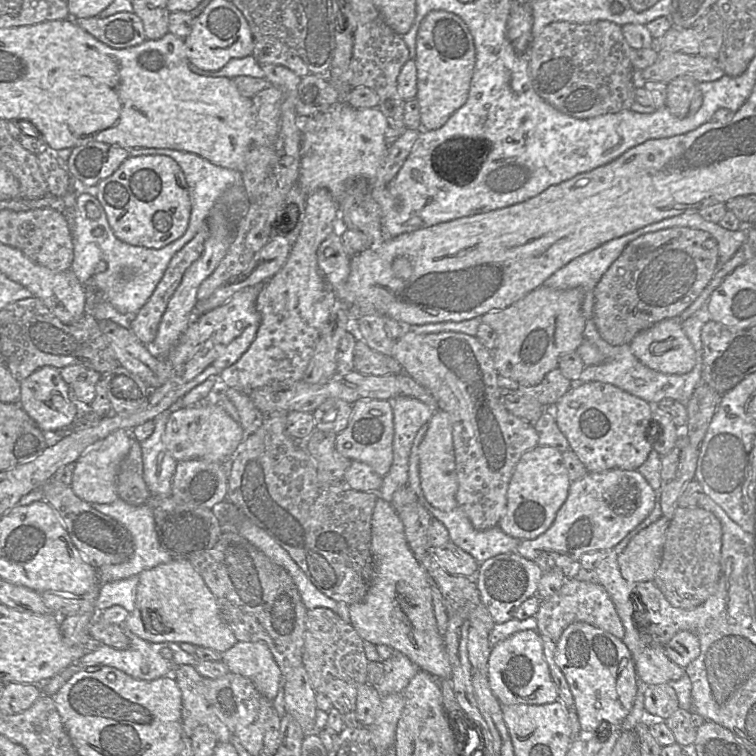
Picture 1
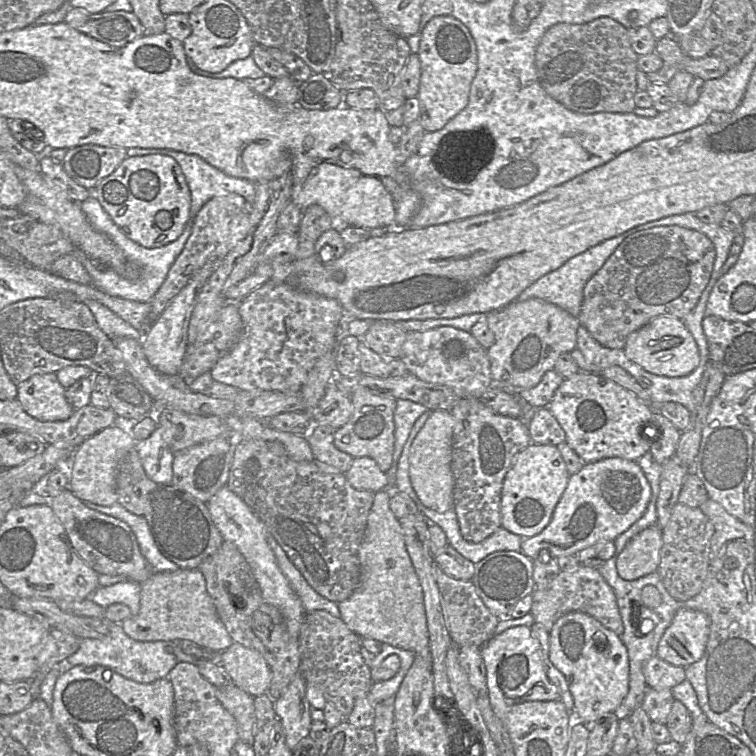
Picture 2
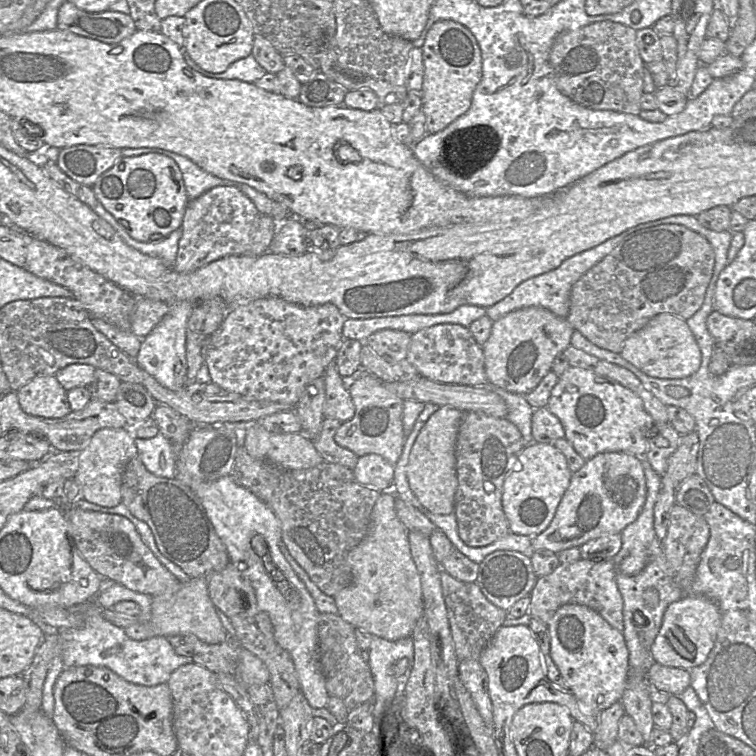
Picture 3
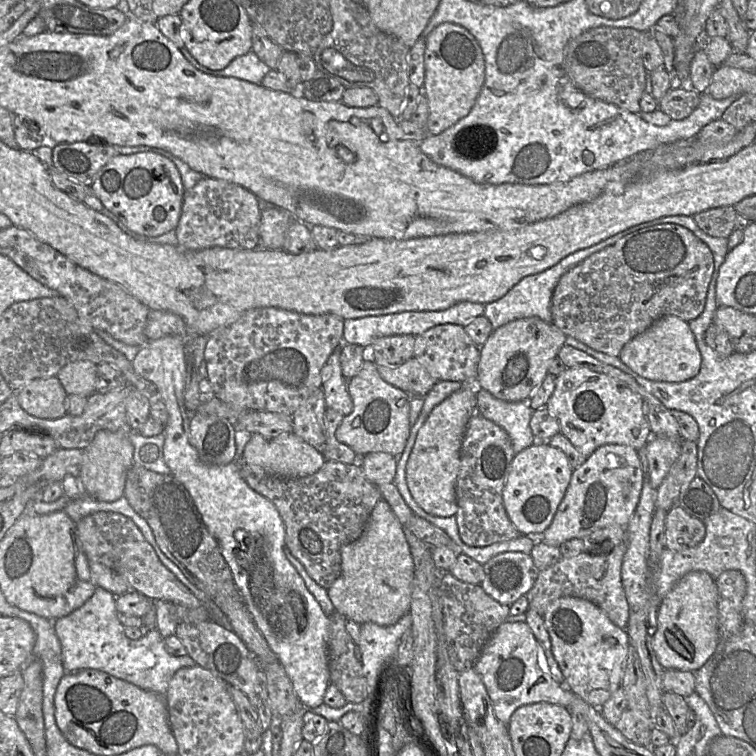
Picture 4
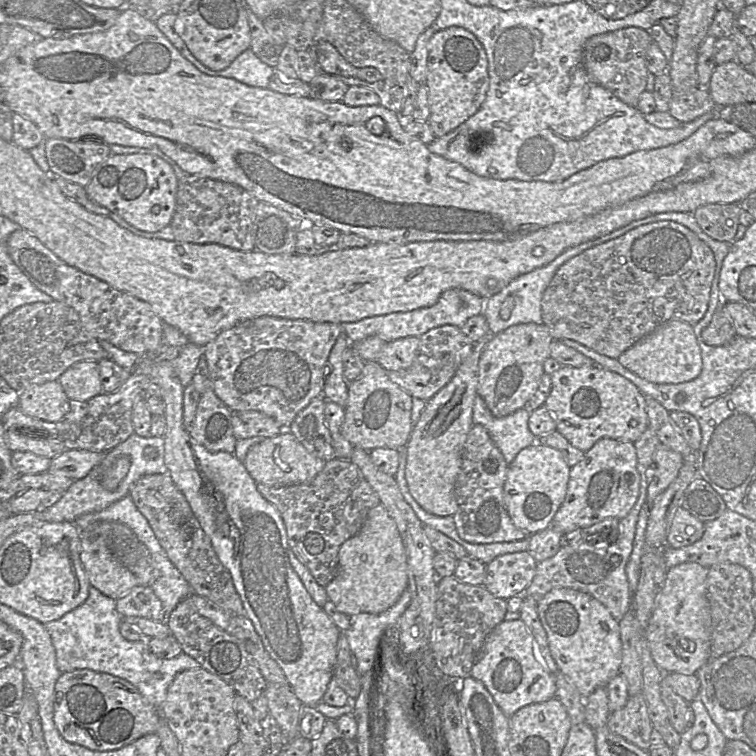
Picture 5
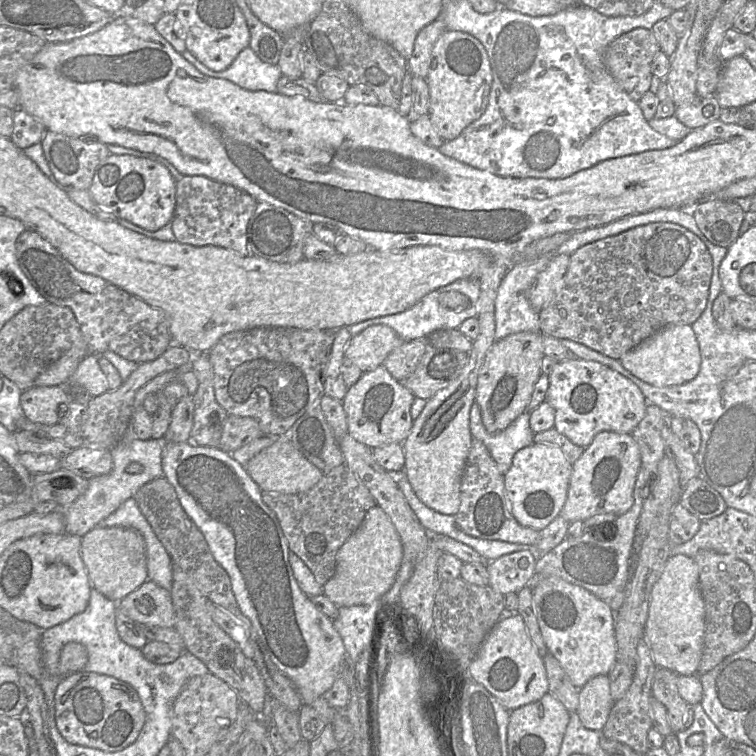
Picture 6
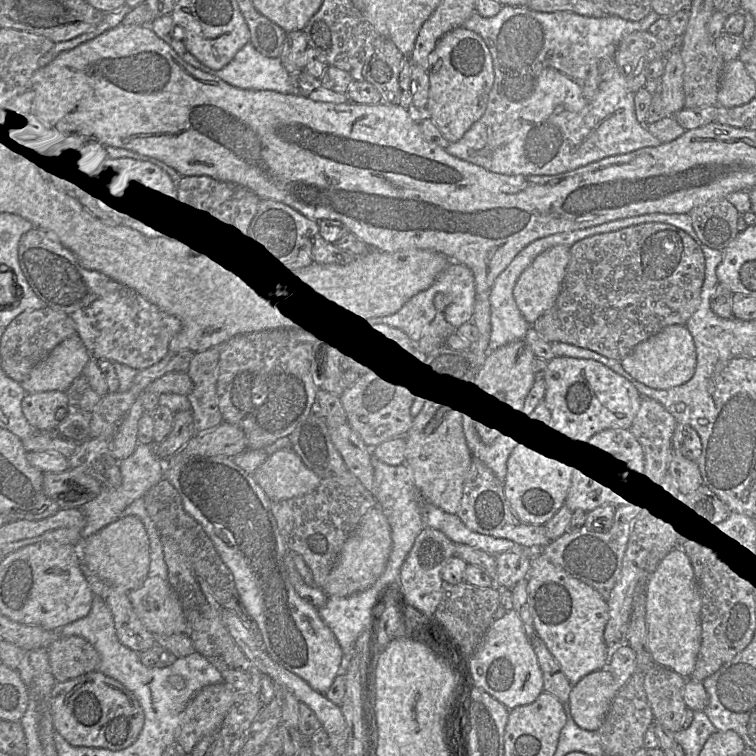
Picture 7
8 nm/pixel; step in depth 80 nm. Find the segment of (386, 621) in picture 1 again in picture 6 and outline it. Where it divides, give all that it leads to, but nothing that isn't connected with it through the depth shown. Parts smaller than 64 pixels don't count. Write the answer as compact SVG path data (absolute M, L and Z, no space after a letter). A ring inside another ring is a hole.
M376 505L367 511L359 528L339 549L335 573L323 585L323 594L337 607L371 604L390 590L403 556L403 545L395 526L383 509Z

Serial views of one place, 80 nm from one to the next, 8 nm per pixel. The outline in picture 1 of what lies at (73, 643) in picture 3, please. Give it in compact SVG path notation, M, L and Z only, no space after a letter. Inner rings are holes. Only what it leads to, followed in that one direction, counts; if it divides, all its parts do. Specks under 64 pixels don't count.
M126 627L124 629L129 639L128 649L118 650L98 644L79 660L81 667L110 666L133 678L150 681L171 675L180 666L161 656L160 651L166 648L167 642L151 643L142 640Z

